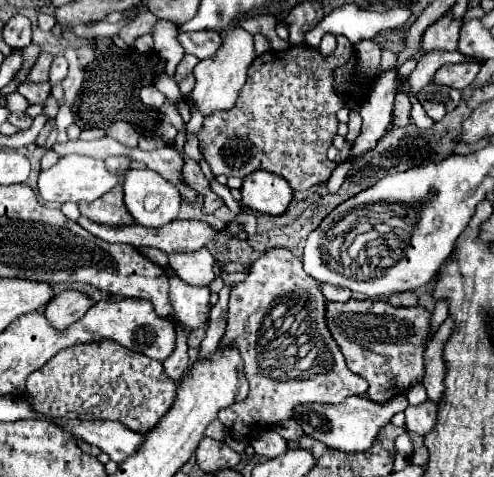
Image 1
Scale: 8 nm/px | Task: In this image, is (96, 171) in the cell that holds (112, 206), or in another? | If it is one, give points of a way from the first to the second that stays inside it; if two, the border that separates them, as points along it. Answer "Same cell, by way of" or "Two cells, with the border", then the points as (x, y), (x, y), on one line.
Two cells, with the border (78, 204), (81, 202), (92, 203), (92, 201), (95, 201), (96, 199), (102, 197), (104, 193), (111, 191), (114, 187), (122, 185)

